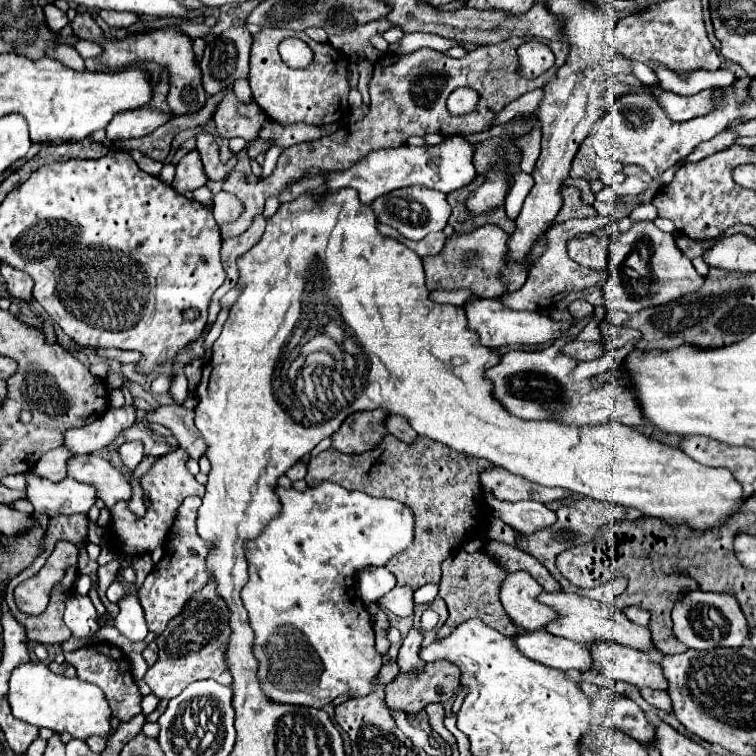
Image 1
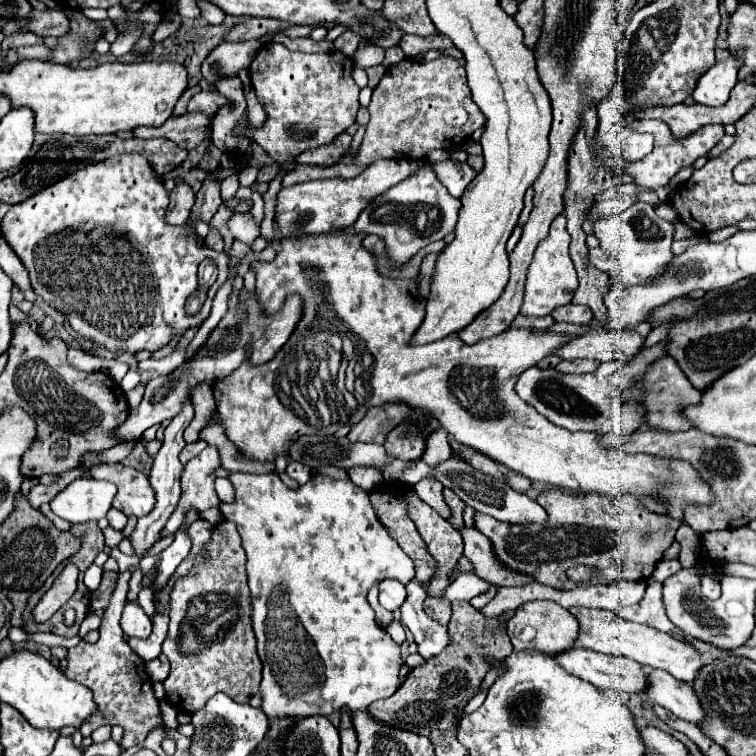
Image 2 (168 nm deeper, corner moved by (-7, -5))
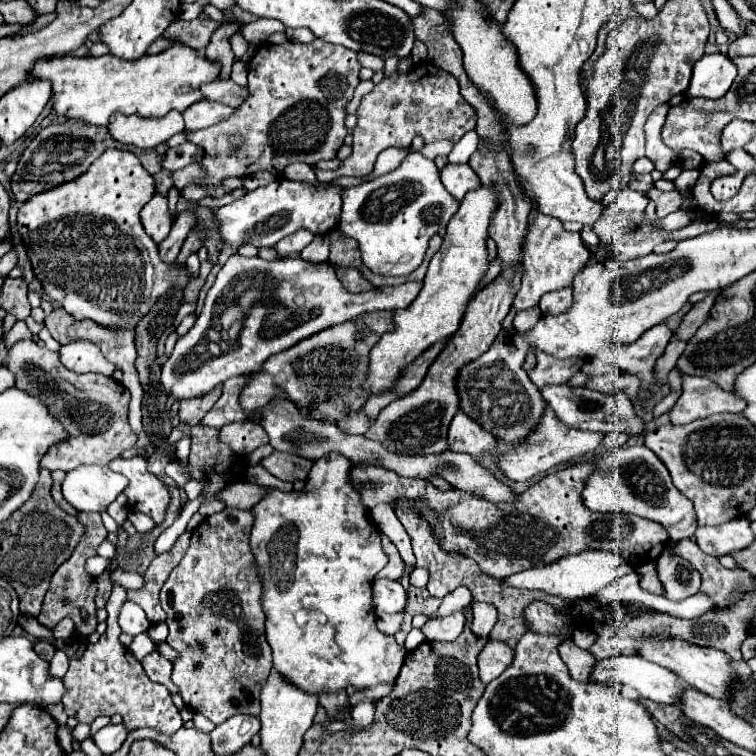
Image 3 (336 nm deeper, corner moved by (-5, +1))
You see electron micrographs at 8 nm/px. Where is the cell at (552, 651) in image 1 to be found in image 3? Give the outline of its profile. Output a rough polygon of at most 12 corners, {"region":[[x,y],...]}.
{"region":[[642,656],[594,664],[594,682],[630,686],[640,698],[676,704],[674,672]]}

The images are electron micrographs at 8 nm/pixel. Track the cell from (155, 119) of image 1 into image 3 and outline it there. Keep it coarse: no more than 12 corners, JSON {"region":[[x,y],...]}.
{"region":[[200,100],[183,112],[185,128],[165,142],[186,142],[190,130],[214,126],[232,114],[220,102]]}

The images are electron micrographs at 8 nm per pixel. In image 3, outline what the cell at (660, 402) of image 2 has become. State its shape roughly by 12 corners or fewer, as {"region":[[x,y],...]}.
{"region":[[682,376],[672,424],[688,424],[746,406],[700,376]]}

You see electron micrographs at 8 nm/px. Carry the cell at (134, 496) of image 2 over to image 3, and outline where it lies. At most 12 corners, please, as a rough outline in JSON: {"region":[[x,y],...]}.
{"region":[[138,456],[112,460],[108,468],[128,478],[128,508],[156,524],[170,494]]}

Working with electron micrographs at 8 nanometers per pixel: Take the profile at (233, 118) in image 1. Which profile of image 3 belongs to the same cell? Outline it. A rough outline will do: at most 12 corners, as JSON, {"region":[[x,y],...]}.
{"region":[[224,24],[206,46],[206,58],[222,66],[218,80],[228,80],[234,64],[232,34],[244,24]]}

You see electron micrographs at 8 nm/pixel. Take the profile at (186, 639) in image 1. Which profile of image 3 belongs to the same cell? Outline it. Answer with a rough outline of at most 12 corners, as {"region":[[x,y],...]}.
{"region":[[250,510],[192,532],[160,590],[172,682],[214,724],[272,668]]}

